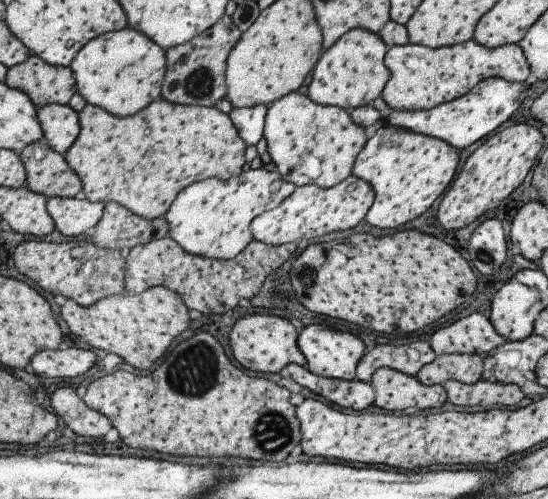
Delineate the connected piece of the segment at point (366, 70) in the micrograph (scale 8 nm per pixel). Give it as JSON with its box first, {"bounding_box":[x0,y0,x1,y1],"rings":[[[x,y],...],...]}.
{"bounding_box":[308,28,391,111],"rings":[[[363,28],[349,30],[322,52],[313,70],[308,96],[320,105],[338,106],[348,111],[372,104],[382,94],[391,75],[384,62],[387,50],[379,34]]]}

